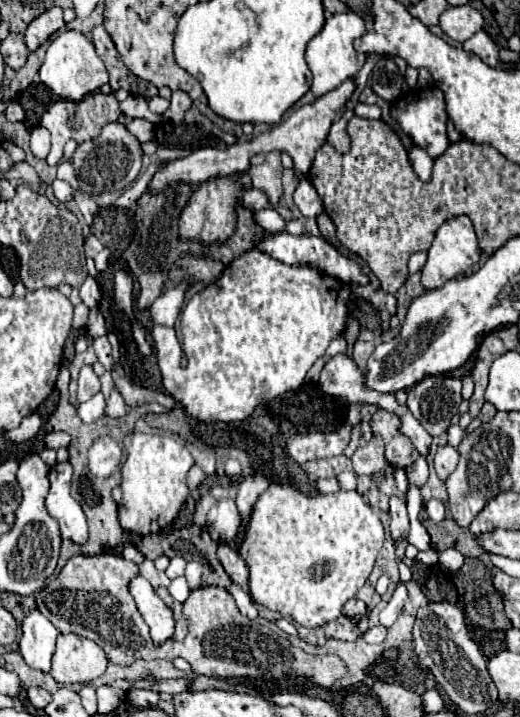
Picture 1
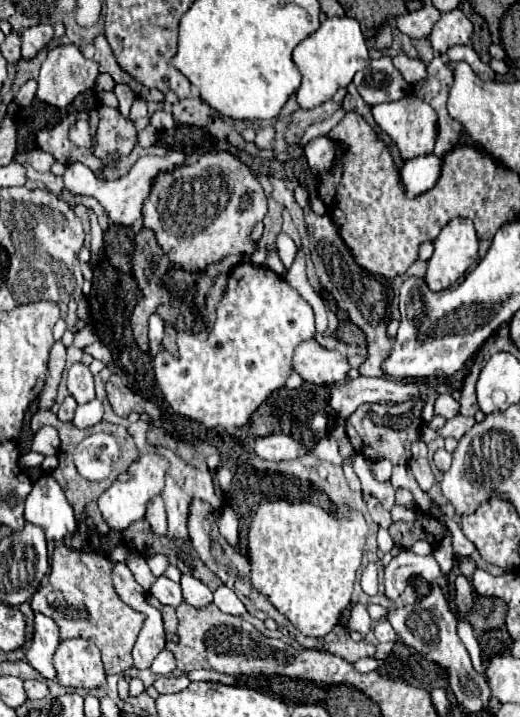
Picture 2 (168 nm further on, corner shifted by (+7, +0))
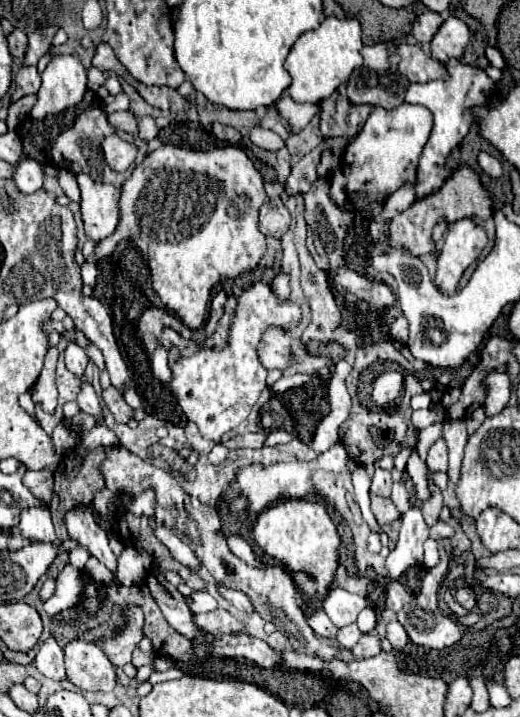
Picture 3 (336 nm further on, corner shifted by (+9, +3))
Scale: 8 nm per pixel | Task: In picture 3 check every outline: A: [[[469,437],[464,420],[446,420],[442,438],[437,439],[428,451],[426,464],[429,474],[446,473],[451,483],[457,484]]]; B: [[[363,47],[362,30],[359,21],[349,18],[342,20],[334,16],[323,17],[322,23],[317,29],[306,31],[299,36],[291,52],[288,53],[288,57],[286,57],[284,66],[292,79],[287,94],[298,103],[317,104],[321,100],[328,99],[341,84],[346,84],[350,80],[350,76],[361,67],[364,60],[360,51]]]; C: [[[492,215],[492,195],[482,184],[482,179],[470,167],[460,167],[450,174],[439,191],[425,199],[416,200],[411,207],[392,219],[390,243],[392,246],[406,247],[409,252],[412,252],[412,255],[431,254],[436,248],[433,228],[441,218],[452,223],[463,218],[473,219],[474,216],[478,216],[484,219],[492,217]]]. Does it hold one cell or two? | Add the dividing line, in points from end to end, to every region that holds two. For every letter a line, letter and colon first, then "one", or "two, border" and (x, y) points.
A: two, border (442, 437), (447, 448), (447, 468), (445, 472)
B: one
C: one

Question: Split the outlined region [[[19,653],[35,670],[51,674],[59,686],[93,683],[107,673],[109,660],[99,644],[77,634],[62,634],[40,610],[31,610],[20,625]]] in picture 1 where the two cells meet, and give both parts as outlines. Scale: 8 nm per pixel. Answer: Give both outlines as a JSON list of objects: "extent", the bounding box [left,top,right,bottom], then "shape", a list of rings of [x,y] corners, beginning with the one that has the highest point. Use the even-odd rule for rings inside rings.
[{"extent":[19,610,59,673],"shape":[[[31,610],[20,625],[19,653],[35,670],[50,673],[59,630],[40,610]]]},{"extent":[51,634,109,686],"shape":[[[77,634],[57,636],[51,674],[59,686],[93,683],[107,673],[109,660],[99,644]]]}]

